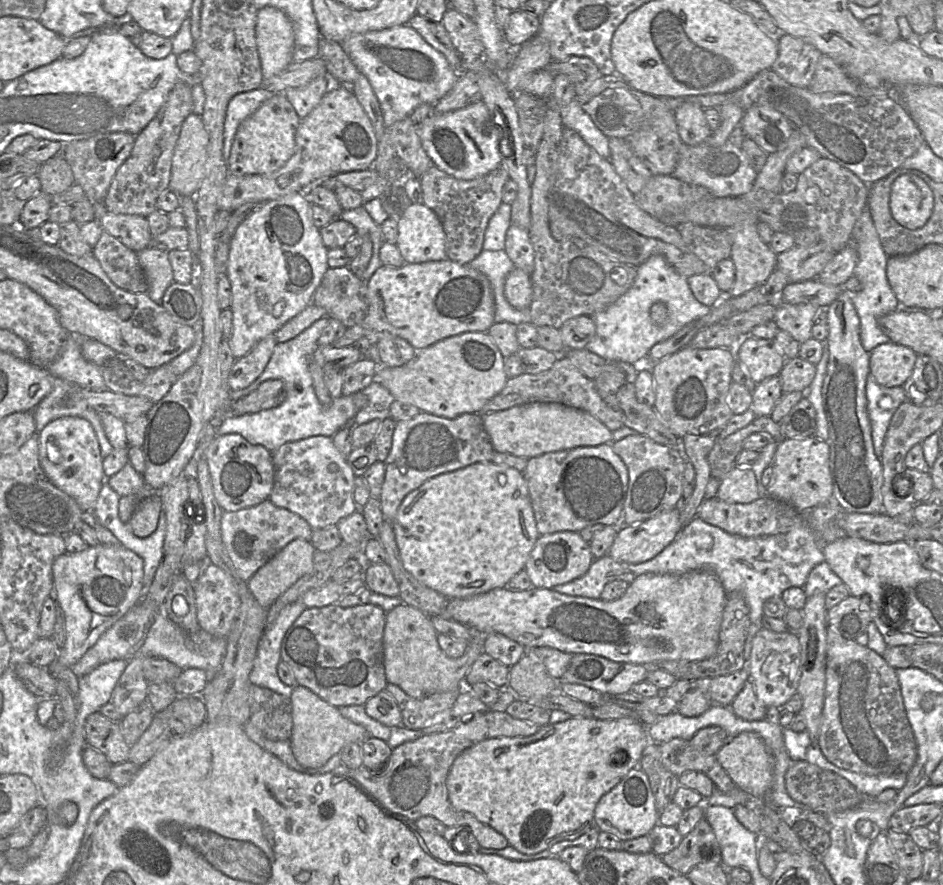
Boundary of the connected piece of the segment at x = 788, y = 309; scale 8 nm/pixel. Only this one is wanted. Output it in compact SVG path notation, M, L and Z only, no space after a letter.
M776 301L773 321L778 329L788 332L802 344L811 337L813 319L821 309L826 308L819 308L810 303L788 304Z

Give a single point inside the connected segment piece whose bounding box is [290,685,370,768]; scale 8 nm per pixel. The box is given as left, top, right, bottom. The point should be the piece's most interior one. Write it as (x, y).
(320, 731)

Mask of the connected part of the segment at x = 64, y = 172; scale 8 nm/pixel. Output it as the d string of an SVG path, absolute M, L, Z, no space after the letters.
M56 155L42 163L37 177L40 190L49 196L64 192L75 184L73 172L62 155Z

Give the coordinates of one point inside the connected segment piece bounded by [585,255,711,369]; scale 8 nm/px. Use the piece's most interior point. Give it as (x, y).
(624, 332)

